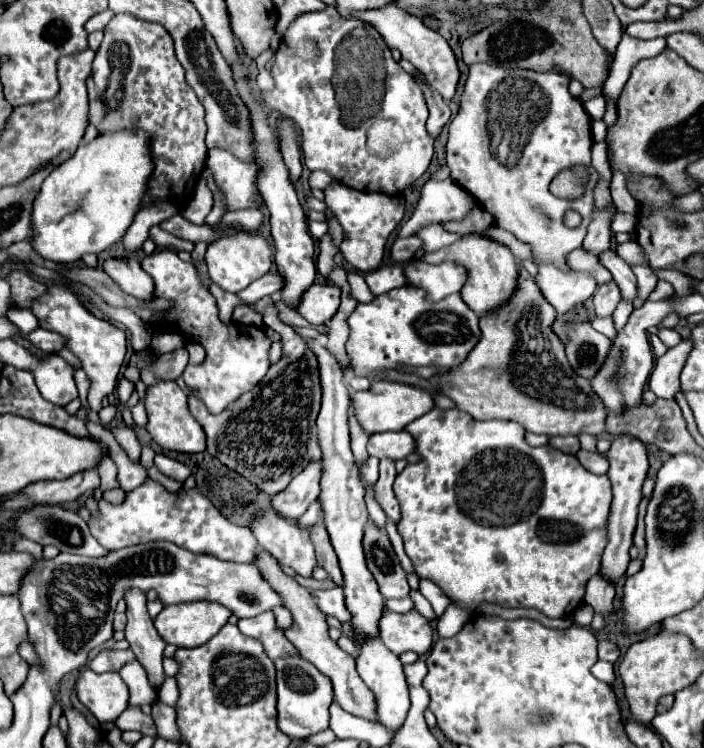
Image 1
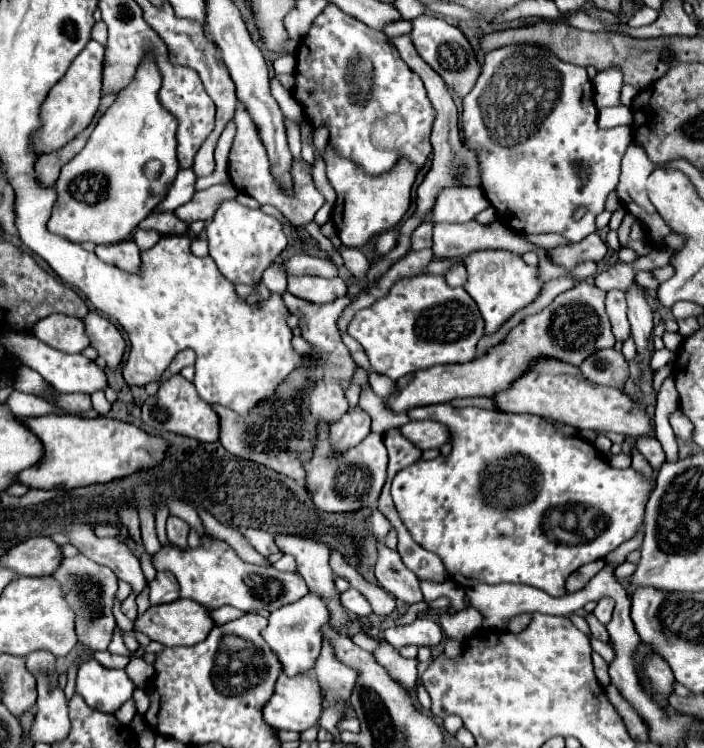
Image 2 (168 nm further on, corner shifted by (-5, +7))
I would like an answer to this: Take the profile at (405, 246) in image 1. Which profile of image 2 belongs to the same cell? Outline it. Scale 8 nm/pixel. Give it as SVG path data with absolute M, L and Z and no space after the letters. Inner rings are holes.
M425 221L421 223L413 235L411 235L411 249L425 249L425 247L431 247L431 229L433 229L433 223Z

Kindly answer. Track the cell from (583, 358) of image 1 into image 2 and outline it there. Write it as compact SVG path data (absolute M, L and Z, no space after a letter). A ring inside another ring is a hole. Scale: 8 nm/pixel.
M599 349L597 353L589 355L581 363L581 371L589 381L617 389L621 389L629 377L627 359L617 349Z

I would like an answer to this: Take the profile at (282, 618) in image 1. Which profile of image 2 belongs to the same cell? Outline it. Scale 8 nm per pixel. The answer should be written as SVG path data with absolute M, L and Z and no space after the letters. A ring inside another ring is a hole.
M311 593L271 613L269 625L263 629L263 637L269 647L279 655L283 671L289 677L313 669L313 663L321 651L321 625L325 621L329 621L329 609L325 609L325 603L319 597L313 597Z

